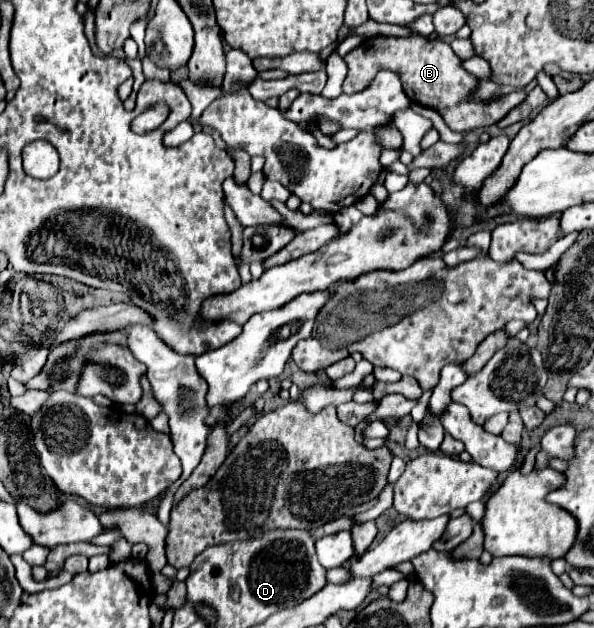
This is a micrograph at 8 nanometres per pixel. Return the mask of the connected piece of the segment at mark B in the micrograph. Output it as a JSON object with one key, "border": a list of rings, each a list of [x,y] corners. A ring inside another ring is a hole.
{"border":[[[373,36],[367,38],[355,50],[351,50],[343,60],[347,64],[347,78],[343,82],[345,94],[355,94],[367,88],[381,68],[391,70],[401,78],[403,90],[409,96],[409,100],[435,108],[453,132],[469,132],[475,128],[487,128],[491,124],[497,124],[527,96],[525,90],[515,90],[489,104],[485,100],[467,102],[467,96],[477,88],[479,80],[461,68],[461,60],[453,54],[449,44],[439,38],[429,40],[425,36],[405,36],[405,38]]]}

